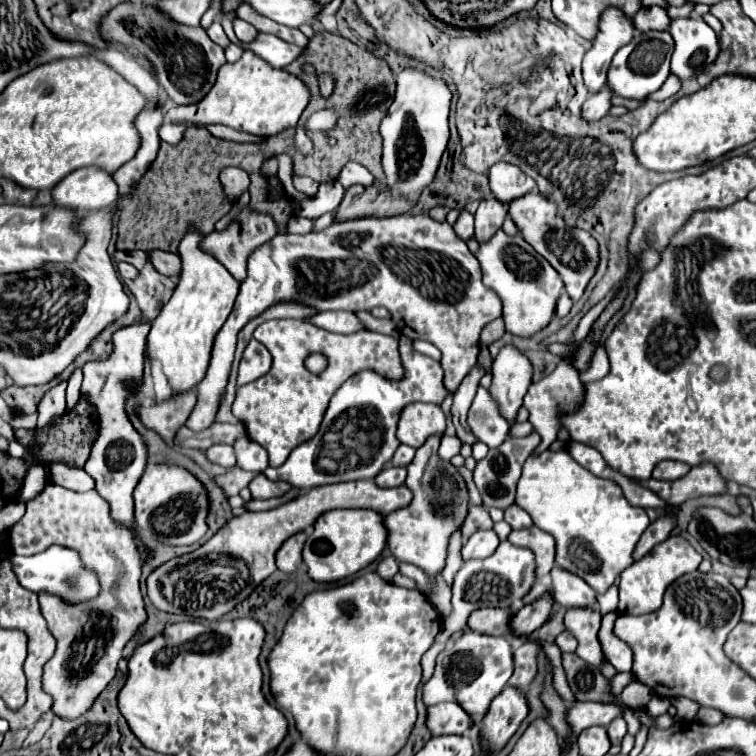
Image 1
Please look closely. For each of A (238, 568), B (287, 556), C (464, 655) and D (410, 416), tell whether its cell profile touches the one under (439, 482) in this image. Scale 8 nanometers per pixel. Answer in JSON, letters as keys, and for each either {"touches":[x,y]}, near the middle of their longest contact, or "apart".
{"A":{"touches":[403,506]},"B":"apart","C":"apart","D":{"touches":[427,439]}}

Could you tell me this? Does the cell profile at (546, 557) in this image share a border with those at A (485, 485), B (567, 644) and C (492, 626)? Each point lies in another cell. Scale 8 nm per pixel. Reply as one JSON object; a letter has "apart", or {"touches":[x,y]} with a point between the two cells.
{"A":"apart","B":"apart","C":"apart"}

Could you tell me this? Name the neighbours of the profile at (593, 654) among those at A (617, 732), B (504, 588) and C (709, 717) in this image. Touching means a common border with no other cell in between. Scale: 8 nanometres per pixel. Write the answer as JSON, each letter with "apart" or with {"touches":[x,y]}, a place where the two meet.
{"A":"apart","B":"apart","C":"apart"}

